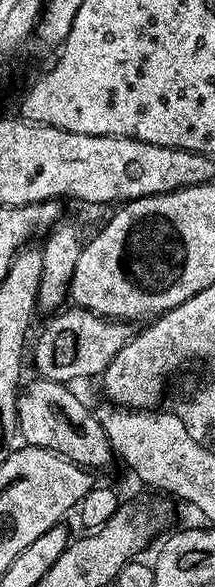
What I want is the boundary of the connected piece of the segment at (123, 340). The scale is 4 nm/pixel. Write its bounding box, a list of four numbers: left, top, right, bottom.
[35,305,133,385]

